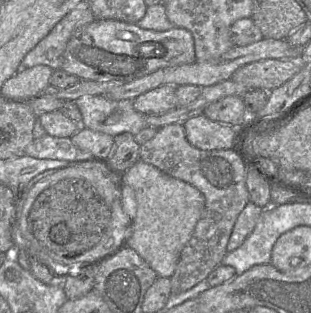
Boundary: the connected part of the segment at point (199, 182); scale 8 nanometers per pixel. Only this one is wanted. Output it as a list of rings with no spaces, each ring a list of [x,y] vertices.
[[[182,124],[159,128],[151,140],[140,146],[139,159],[173,178],[191,184],[205,197],[201,217],[182,249],[170,278],[171,294],[178,295],[206,280],[222,264],[237,217],[250,201],[246,187],[246,167],[232,149],[206,151],[192,146],[186,139]]]

